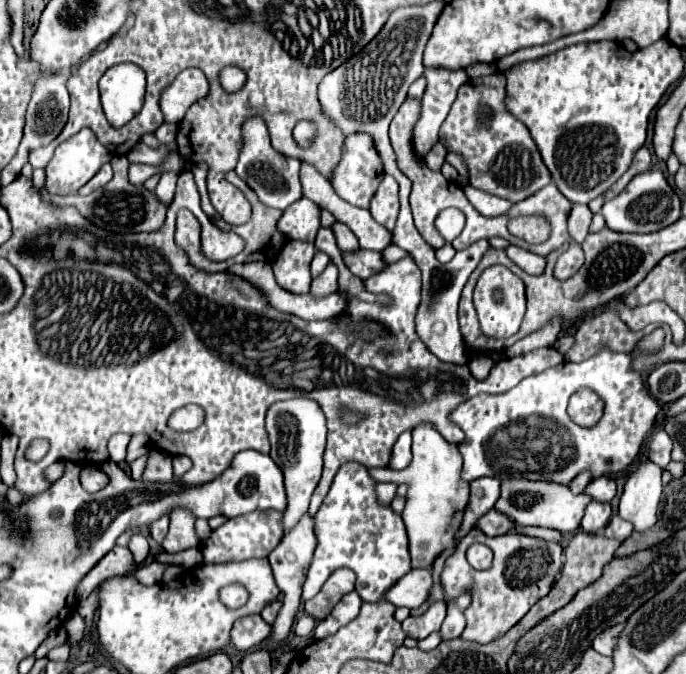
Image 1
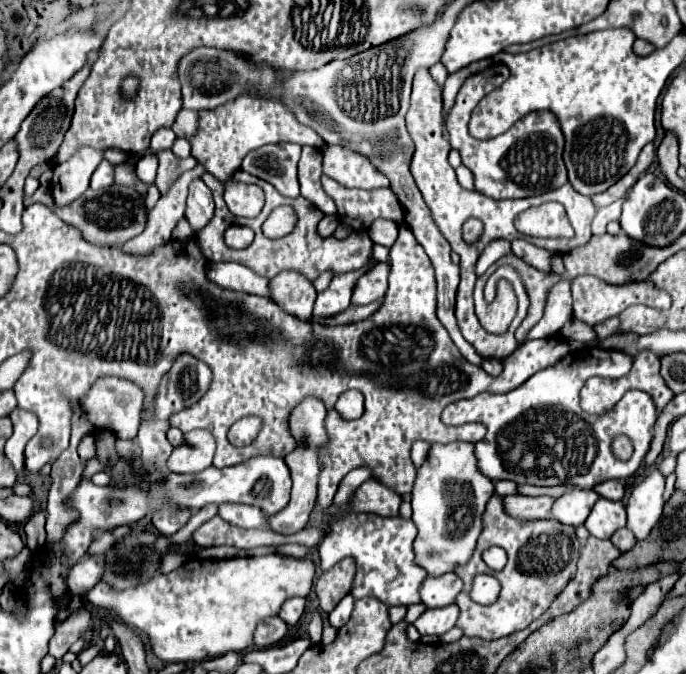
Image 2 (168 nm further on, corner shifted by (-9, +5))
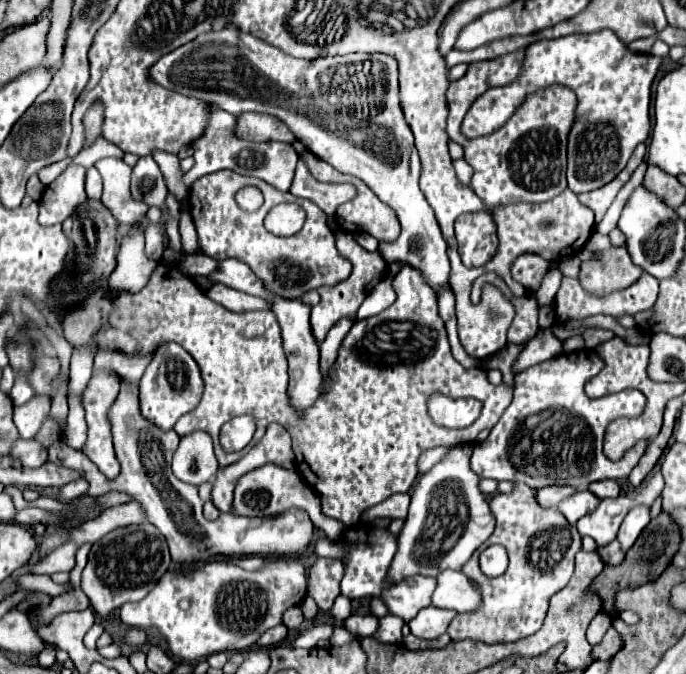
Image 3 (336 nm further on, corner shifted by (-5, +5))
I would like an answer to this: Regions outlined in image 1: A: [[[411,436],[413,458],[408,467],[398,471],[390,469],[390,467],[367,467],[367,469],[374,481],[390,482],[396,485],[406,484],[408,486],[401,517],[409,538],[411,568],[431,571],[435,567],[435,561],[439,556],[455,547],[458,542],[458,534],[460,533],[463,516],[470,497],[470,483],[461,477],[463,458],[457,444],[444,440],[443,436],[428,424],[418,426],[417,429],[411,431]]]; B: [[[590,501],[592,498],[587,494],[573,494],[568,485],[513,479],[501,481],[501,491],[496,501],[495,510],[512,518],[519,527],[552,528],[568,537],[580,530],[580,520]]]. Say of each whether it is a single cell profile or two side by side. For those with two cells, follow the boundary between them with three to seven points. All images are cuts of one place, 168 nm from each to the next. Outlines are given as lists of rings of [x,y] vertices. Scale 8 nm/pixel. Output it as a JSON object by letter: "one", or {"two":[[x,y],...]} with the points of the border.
{"A":"one","B":"one"}

